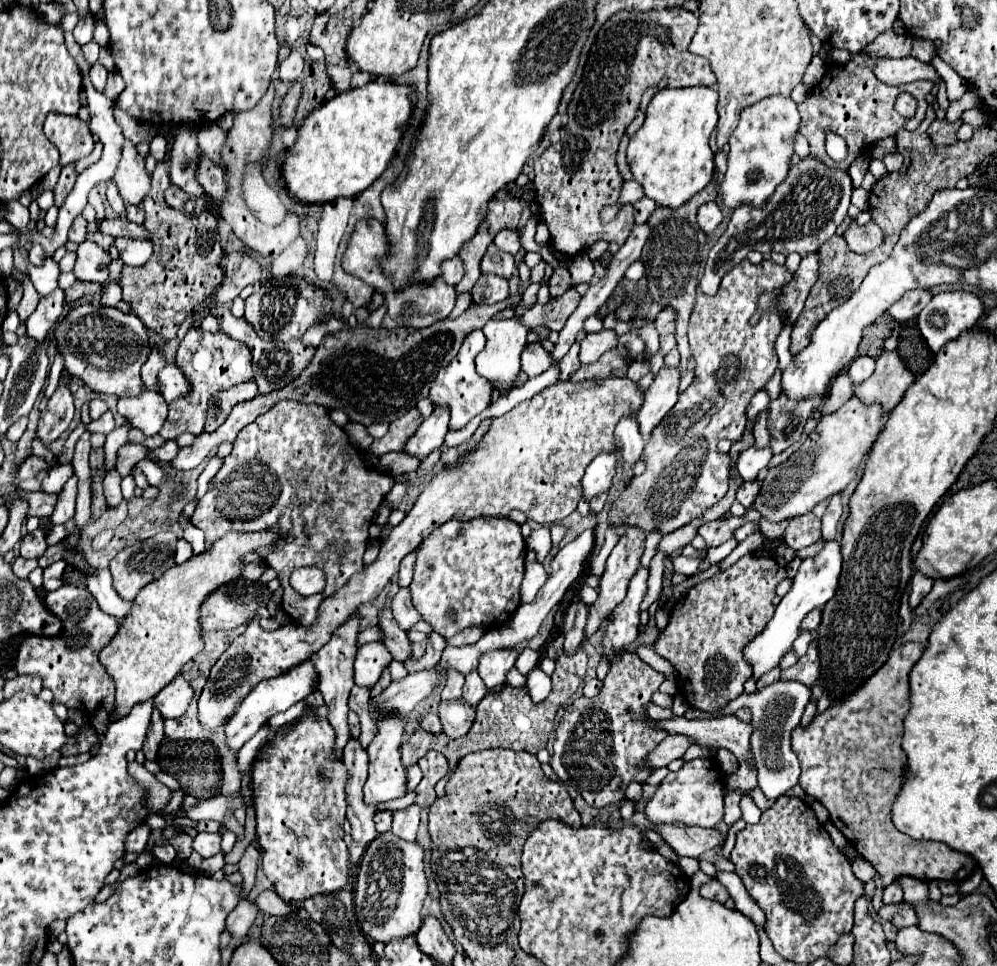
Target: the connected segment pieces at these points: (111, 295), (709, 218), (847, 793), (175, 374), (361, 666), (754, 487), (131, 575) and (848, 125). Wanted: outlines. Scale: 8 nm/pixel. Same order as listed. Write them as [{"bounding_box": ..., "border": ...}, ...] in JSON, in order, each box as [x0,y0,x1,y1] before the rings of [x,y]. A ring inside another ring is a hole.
[{"bounding_box":[100,278,120,306],"border":[[[110,278],[100,292],[100,304],[102,306],[116,306],[120,302],[120,286]]]},{"bounding_box":[698,202,722,234],"border":[[[708,202],[708,204],[700,206],[700,210],[698,210],[698,224],[700,224],[700,228],[706,234],[712,234],[714,228],[720,222],[722,222],[722,212],[720,212],[720,206],[716,202]]]},{"bounding_box":[792,642,976,886],"border":[[[918,642],[902,644],[848,702],[830,706],[824,714],[814,716],[808,728],[798,726],[792,732],[792,750],[801,766],[799,785],[828,808],[834,826],[876,868],[886,886],[892,884],[896,876],[960,884],[976,868],[970,856],[954,852],[942,842],[908,838],[900,834],[890,820],[890,808],[900,792],[906,768],[900,738],[902,720],[908,712],[908,674],[920,656],[922,646]]]},{"bounding_box":[156,364,190,402],"border":[[[166,364],[166,366],[160,370],[156,388],[158,388],[158,392],[166,398],[166,402],[176,400],[176,398],[188,394],[188,390],[190,390],[186,378],[180,374],[178,366],[174,366],[174,364]]]},{"bounding_box":[354,642,392,686],"border":[[[372,642],[360,648],[354,662],[354,682],[356,686],[374,686],[384,668],[388,668],[392,656],[388,648],[380,642]]]},{"bounding_box":[736,480,760,508],"border":[[[754,480],[754,482],[744,482],[744,484],[740,486],[738,494],[736,494],[736,500],[738,500],[742,506],[750,508],[752,502],[754,502],[754,498],[758,496],[758,492],[760,492],[760,484],[758,484],[756,480]]]},{"bounding_box":[110,532,176,600],"border":[[[160,532],[148,540],[136,542],[134,546],[124,548],[122,552],[116,554],[116,558],[110,562],[110,572],[112,572],[112,582],[114,590],[120,594],[122,600],[134,600],[140,588],[144,588],[148,582],[154,582],[160,578],[168,568],[174,566],[174,556],[176,556],[176,534],[172,532]]]},{"bounding_box":[798,54,932,170],"border":[[[854,54],[848,64],[830,66],[828,72],[824,74],[824,78],[820,80],[820,84],[812,88],[810,96],[802,104],[798,104],[798,112],[802,118],[800,126],[798,126],[800,134],[806,136],[806,140],[810,142],[812,156],[816,156],[826,166],[836,166],[840,170],[848,170],[848,166],[854,162],[854,158],[862,150],[866,150],[870,144],[874,144],[876,140],[896,136],[896,132],[900,128],[916,130],[920,126],[920,122],[924,120],[924,112],[928,106],[926,94],[932,90],[932,82],[912,82],[912,84],[902,84],[902,86],[888,86],[884,82],[878,82],[878,78],[873,72],[877,59]],[[902,92],[912,94],[918,102],[916,114],[912,118],[902,118],[894,110],[894,102],[896,102],[898,94],[902,94]],[[870,110],[872,110],[874,120],[870,120]],[[826,128],[830,128],[830,132],[842,136],[848,144],[848,156],[840,164],[830,164],[830,156],[826,154],[826,148],[824,148],[824,138],[826,138],[824,130]]]}]

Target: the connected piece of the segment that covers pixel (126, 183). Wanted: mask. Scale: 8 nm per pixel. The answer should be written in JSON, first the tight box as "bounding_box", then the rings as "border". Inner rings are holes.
{"bounding_box":[112,140,150,204],"border":[[[124,140],[122,158],[112,182],[118,186],[118,192],[126,204],[142,204],[144,196],[148,194],[150,176],[146,174],[142,156],[136,152],[136,146],[130,140]]]}

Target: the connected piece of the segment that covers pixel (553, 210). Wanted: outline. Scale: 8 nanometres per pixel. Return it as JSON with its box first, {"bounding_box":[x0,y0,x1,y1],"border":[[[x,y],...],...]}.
{"bounding_box":[534,8,716,256],"border":[[[666,8],[652,12],[616,12],[596,34],[596,42],[590,48],[588,62],[580,84],[576,86],[568,104],[568,124],[560,128],[560,142],[550,144],[542,156],[534,162],[534,186],[536,202],[542,212],[542,222],[550,230],[550,246],[564,256],[576,256],[584,248],[598,240],[624,244],[634,226],[634,208],[622,206],[610,224],[602,224],[600,210],[614,206],[620,196],[622,176],[616,168],[616,150],[628,124],[636,118],[640,98],[646,88],[658,84],[662,78],[668,80],[668,88],[686,86],[714,86],[716,76],[712,74],[708,60],[688,52],[688,44],[696,32],[698,16],[684,8]]]}

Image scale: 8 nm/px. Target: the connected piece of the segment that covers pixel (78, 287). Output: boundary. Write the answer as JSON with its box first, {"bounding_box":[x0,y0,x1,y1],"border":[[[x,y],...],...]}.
{"bounding_box":[64,282,100,304],"border":[[[74,282],[64,294],[64,300],[70,304],[70,302],[76,302],[78,298],[86,296],[86,294],[98,294],[100,292],[100,286],[94,284],[94,282]]]}

